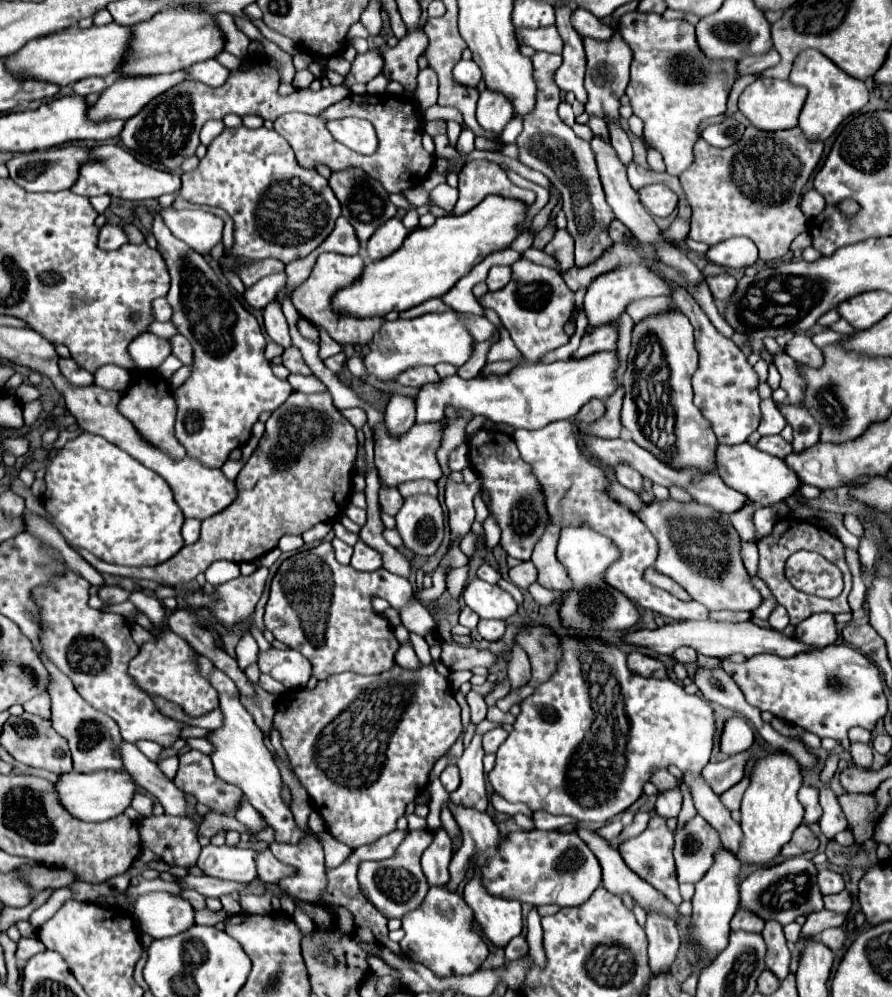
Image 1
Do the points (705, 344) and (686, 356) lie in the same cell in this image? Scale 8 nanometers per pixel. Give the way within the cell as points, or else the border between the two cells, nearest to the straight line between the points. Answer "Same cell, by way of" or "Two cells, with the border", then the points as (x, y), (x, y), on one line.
Two cells, with the border (681, 313), (684, 313), (685, 317), (688, 317), (688, 320), (692, 323), (695, 347), (699, 356), (698, 369), (691, 379), (693, 395)

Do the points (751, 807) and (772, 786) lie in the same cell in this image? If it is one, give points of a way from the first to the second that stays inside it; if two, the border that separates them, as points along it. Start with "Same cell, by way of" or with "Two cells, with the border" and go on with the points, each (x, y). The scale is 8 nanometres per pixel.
Same cell, by way of (759, 798)

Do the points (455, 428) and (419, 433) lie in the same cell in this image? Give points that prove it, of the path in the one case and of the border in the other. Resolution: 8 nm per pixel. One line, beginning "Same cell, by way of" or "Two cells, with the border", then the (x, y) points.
Two cells, with the border (443, 475), (443, 470), (438, 462), (437, 451), (441, 448), (441, 443), (444, 439), (445, 425), (447, 424), (445, 420)

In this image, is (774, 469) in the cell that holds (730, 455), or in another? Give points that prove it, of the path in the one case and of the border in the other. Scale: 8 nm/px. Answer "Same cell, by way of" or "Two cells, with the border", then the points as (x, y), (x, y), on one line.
Same cell, by way of (747, 454)

